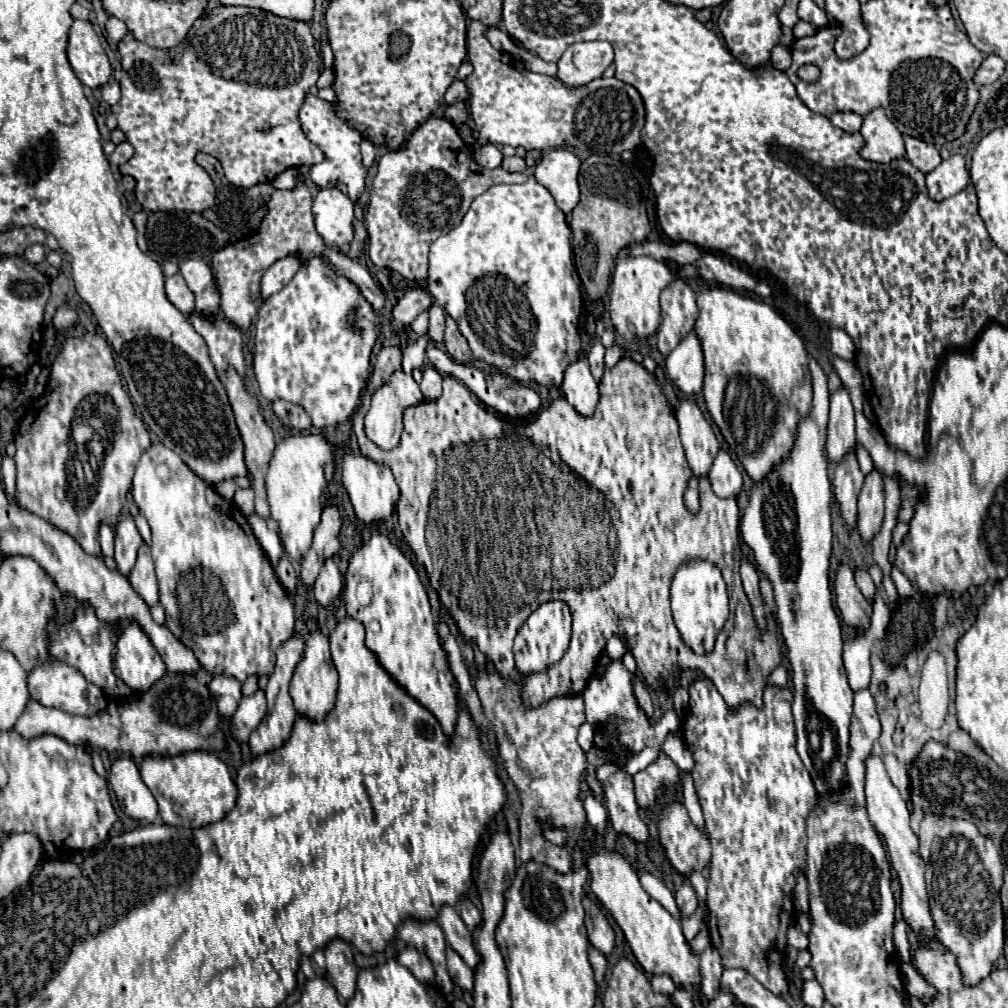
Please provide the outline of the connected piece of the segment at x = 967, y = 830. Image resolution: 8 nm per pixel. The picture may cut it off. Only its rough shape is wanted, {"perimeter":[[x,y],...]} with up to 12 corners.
{"perimeter":[[924,815],[938,939],[964,983],[1004,947],[1000,853],[974,823]]}

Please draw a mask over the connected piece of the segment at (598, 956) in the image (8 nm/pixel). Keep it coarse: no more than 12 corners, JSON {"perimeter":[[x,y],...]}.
{"perimeter":[[590,947],[590,963],[598,985],[606,975],[606,957]]}

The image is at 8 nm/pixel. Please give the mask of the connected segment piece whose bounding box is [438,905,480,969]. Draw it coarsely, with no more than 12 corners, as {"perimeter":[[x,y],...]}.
{"perimeter":[[450,905],[440,909],[438,923],[446,943],[476,969],[480,955],[472,933]]}

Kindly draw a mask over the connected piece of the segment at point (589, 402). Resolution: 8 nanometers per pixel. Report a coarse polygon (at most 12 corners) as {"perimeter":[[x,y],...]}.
{"perimeter":[[588,361],[564,371],[562,393],[584,417],[600,399]]}

